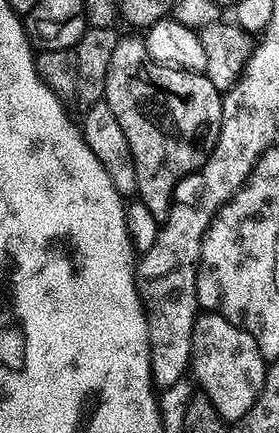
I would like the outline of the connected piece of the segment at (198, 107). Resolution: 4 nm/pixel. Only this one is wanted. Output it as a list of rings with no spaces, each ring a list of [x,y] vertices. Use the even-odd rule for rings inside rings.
[[[134,36],[119,39],[108,64],[104,103],[112,106],[112,114],[124,129],[128,147],[136,162],[137,199],[142,199],[146,212],[157,222],[165,222],[174,201],[174,187],[185,176],[191,176],[210,157],[216,138],[220,134],[223,93],[208,77],[200,72],[186,72],[183,68],[169,68],[156,62],[148,54],[145,39]]]

